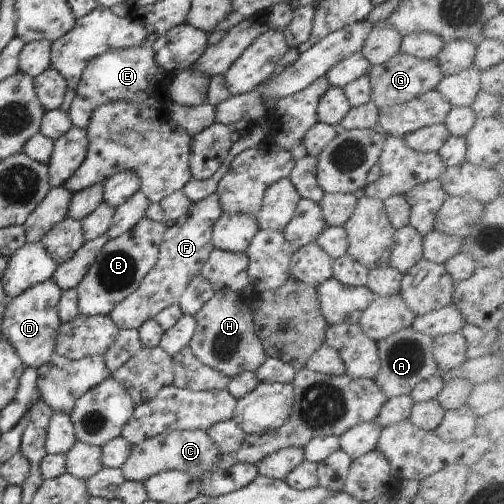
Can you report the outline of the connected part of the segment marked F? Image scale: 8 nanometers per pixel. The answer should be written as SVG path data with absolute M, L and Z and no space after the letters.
M214 192L204 200L192 203L186 214L179 218L174 226L167 227L163 234L158 262L142 278L140 286L118 306L114 306L114 310L109 314L119 329L138 330L147 320L154 319L165 308L178 305L180 296L201 272L210 252L215 249L212 244L213 228L222 213L218 194Z

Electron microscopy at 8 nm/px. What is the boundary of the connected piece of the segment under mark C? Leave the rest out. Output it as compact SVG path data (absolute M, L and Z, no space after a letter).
M183 430L169 432L152 438L147 438L132 447L128 460L121 466L126 481L144 482L147 478L159 472L178 470L186 472L192 478L202 478L211 473L220 460L218 447L205 430Z

